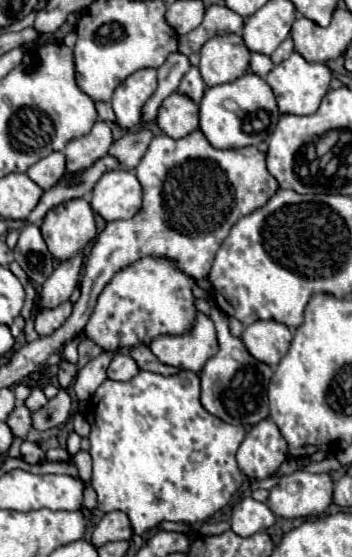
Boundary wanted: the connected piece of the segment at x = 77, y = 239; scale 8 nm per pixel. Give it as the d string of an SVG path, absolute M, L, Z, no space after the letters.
M70 199L60 203L46 213L40 231L48 251L56 259L70 259L96 237L96 223L90 203L84 199Z

